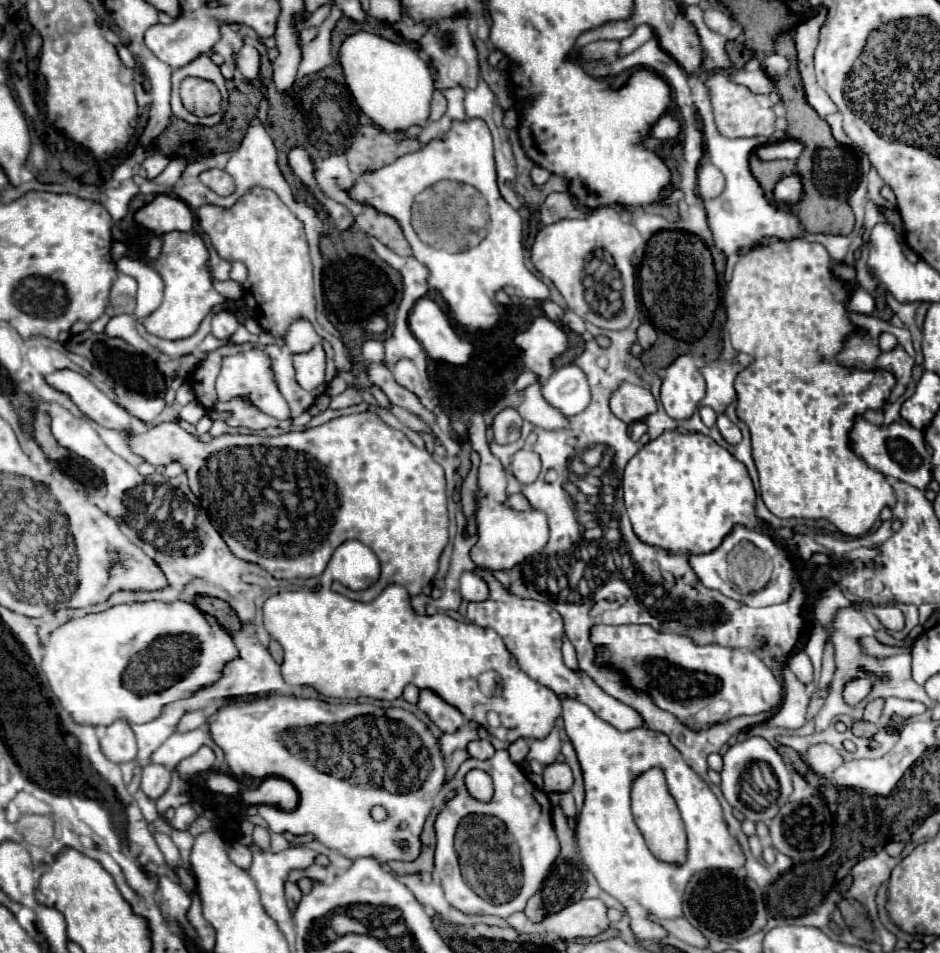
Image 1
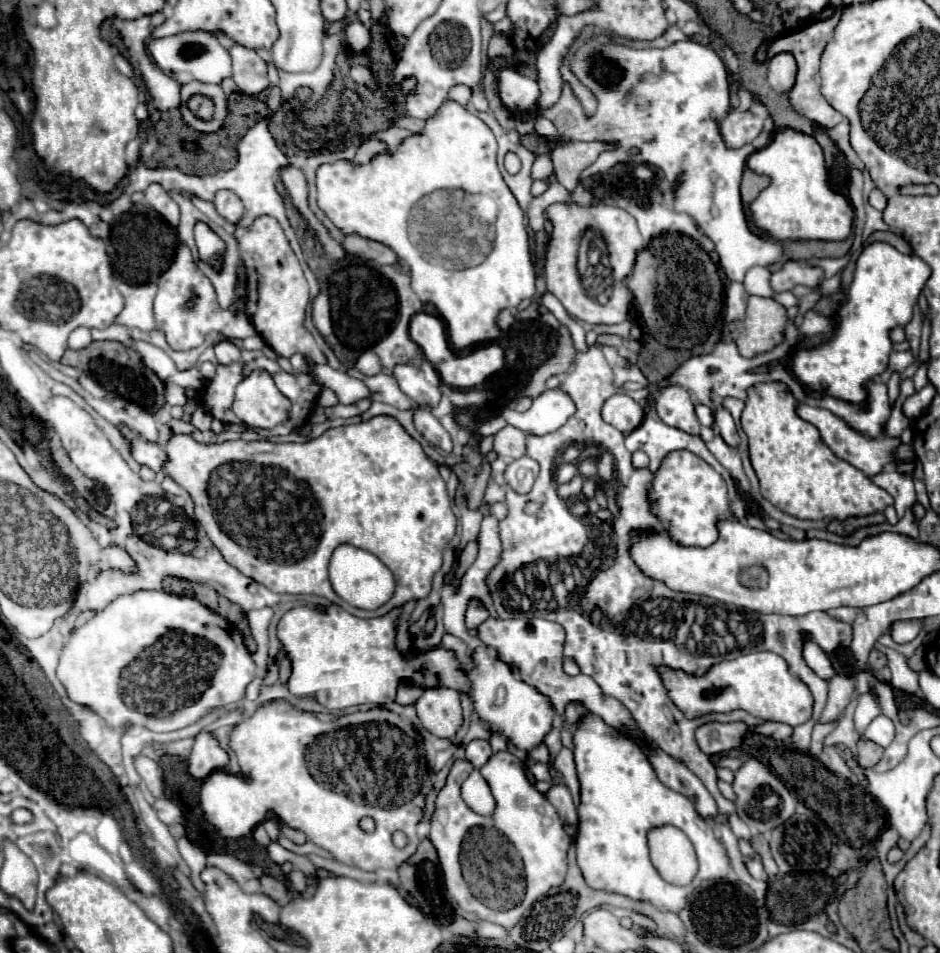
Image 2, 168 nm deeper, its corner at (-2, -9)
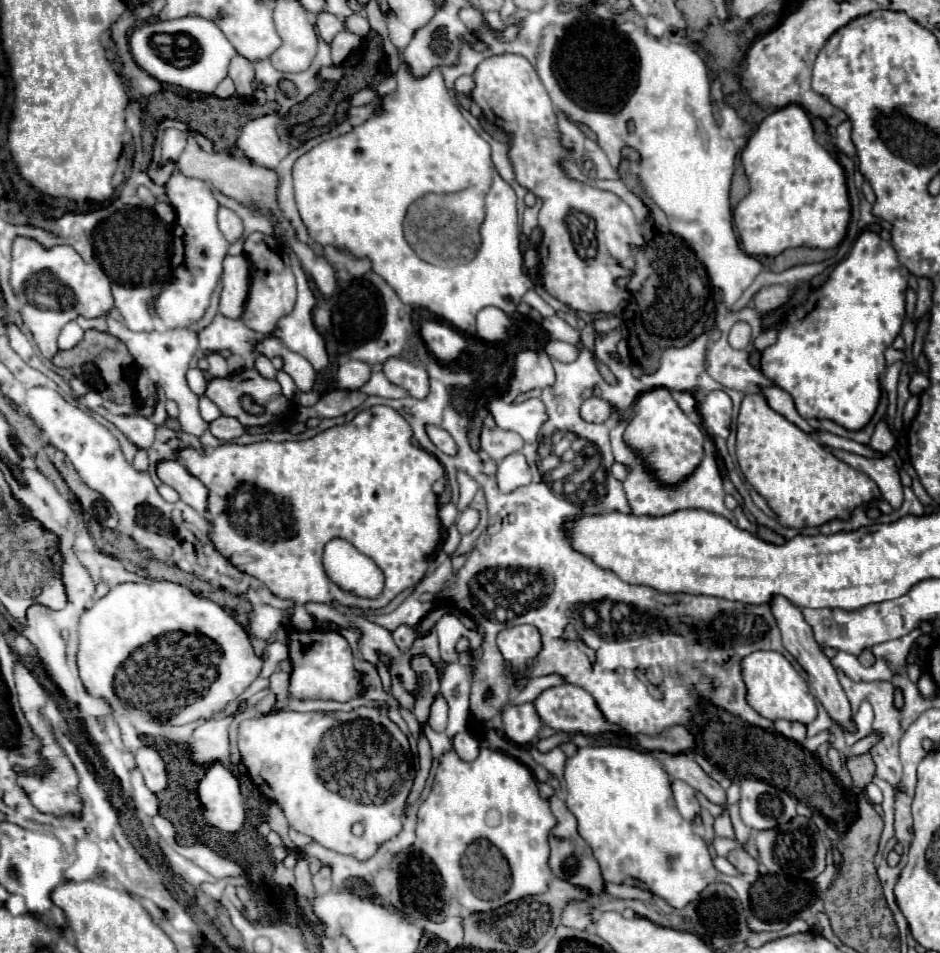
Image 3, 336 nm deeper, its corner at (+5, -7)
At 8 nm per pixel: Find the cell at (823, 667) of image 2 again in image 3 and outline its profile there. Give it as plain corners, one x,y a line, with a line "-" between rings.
772,596
770,600
770,610
778,622
778,628
782,632
782,644
784,648
802,664
802,668
808,672
808,680
812,686
812,692
816,696
816,700
824,706
824,710
828,712
828,716
832,718
832,722
836,722
844,732
856,732
856,724
852,720
852,710
850,710
850,702
838,682
836,670
832,666
832,662
824,656
822,648
816,644
812,628
806,624
802,612
798,606
794,606
790,600
786,600
784,596

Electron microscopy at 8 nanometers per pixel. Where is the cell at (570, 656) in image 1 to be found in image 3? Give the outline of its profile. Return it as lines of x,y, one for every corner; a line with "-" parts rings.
550,674
550,678
530,678
530,682
508,704
532,702
542,690
546,690
546,686
558,686
558,682
564,684
564,680
562,678
554,678
554,674

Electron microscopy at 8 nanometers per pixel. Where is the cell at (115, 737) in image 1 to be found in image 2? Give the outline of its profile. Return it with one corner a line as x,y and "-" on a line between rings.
137,756
135,758
135,768
139,772
139,776
143,778
145,786
151,790
151,794
155,798
159,798
163,794
163,772
157,766
157,762
145,758
145,756

